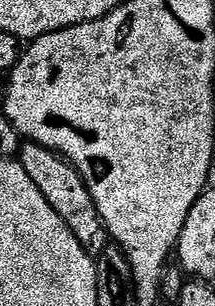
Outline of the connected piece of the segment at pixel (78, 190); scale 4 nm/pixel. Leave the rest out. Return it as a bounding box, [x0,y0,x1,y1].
[19,142,110,258]

